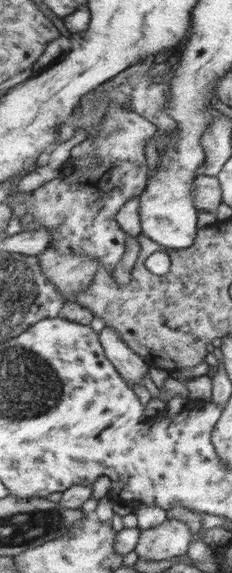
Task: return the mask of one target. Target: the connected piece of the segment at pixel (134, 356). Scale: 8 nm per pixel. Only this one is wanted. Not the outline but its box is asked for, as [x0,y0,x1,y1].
[101,326,152,387]

